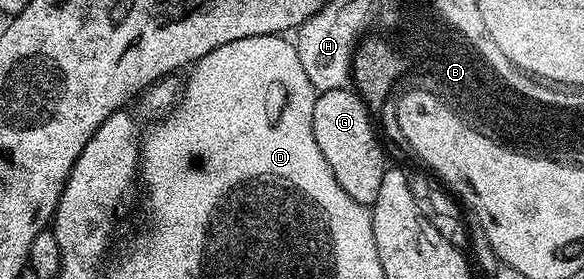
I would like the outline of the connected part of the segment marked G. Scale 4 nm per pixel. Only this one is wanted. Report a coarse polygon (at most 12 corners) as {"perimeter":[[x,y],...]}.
{"perimeter":[[353,89],[315,97],[312,132],[336,184],[373,207],[388,169]]}

